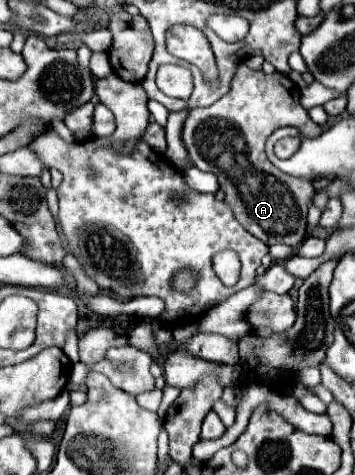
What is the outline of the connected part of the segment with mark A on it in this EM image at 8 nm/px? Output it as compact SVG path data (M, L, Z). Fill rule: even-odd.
M240 63L230 91L214 105L188 111L182 127L182 141L194 167L212 171L218 177L224 201L232 207L236 219L254 237L268 247L276 243L300 245L306 233L308 205L314 197L314 187L308 179L298 179L276 169L266 153L266 139L278 127L294 126L302 137L317 137L322 128L308 117L308 111L300 105L300 89L284 73L266 75L254 71L246 63Z

